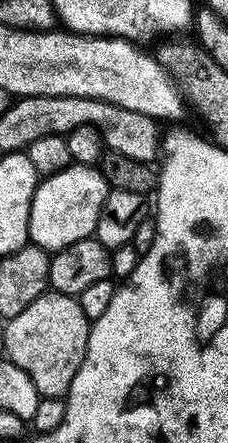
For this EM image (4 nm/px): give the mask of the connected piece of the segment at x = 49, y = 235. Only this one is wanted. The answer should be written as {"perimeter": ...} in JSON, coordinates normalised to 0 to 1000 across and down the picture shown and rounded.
{"perimeter":[[[303,372],[281,386],[171,406],[132,479],[132,544],[206,567],[250,567],[412,533],[474,420],[425,379]]]}

